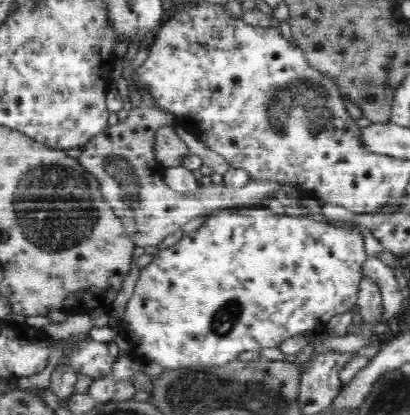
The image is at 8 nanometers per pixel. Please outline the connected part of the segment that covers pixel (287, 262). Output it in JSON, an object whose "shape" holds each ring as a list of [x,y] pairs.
{"shape":[[[264,208],[224,209],[215,216],[206,216],[202,225],[194,232],[184,236],[174,245],[162,249],[151,264],[142,268],[140,278],[136,284],[134,295],[125,308],[124,328],[119,333],[128,342],[126,355],[133,358],[144,358],[148,362],[156,362],[162,368],[176,370],[176,368],[190,368],[190,366],[224,366],[232,360],[238,360],[240,352],[258,352],[260,348],[274,348],[280,346],[286,338],[314,332],[318,326],[330,322],[332,316],[344,314],[357,304],[362,277],[362,266],[367,260],[364,249],[364,236],[357,228],[330,225],[323,220],[315,221],[312,216],[290,216],[281,213],[272,213]]]}

